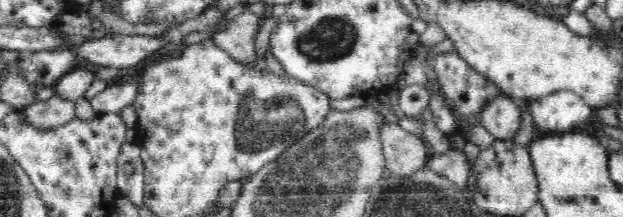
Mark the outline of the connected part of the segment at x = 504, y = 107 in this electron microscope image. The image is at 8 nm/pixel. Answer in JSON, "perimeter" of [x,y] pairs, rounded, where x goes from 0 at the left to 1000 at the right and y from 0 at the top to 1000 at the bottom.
{"perimeter":[[[806,452],[780,475],[774,562],[782,604],[803,654],[823,654],[835,585],[836,502],[828,493],[820,452]]]}

